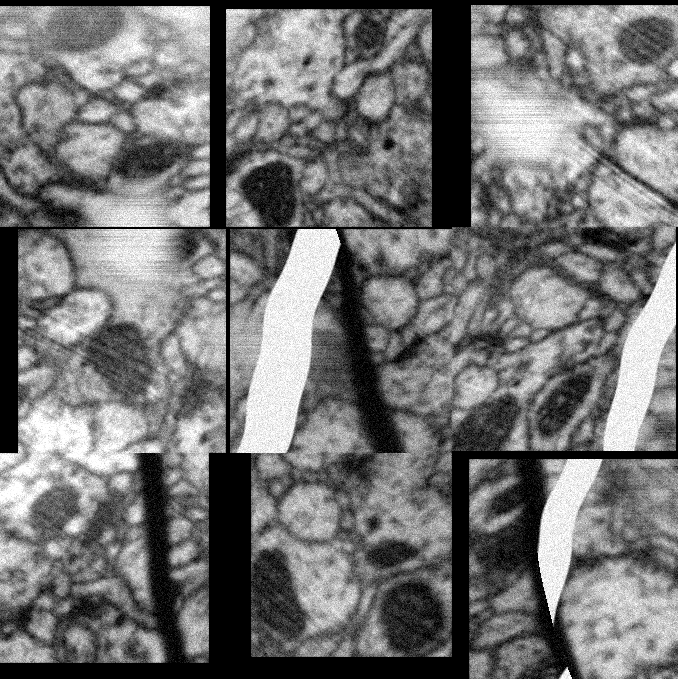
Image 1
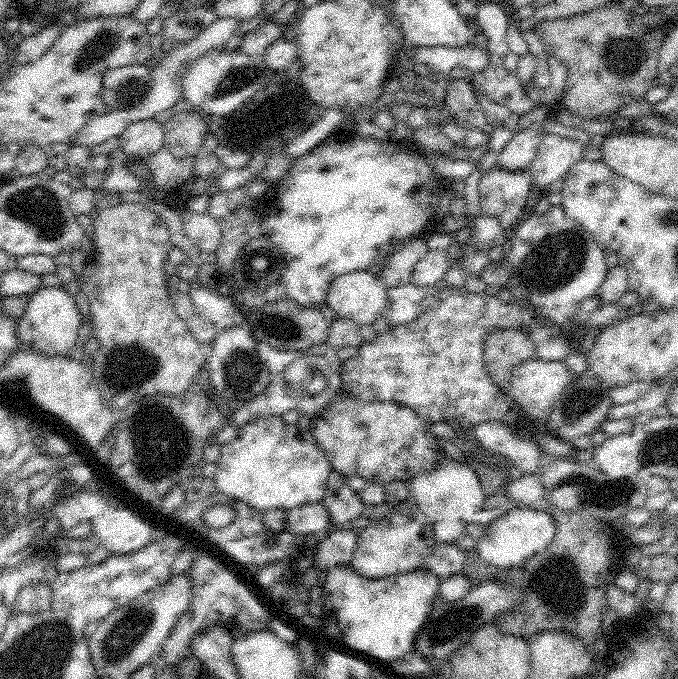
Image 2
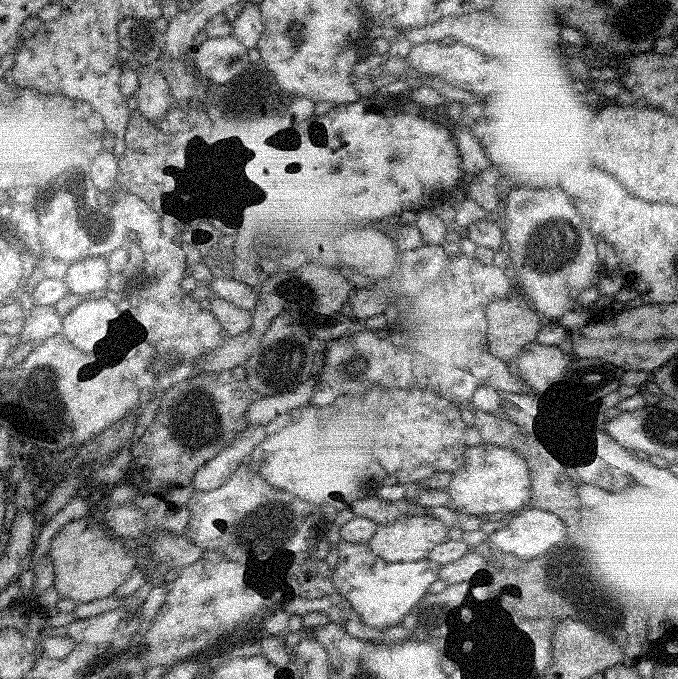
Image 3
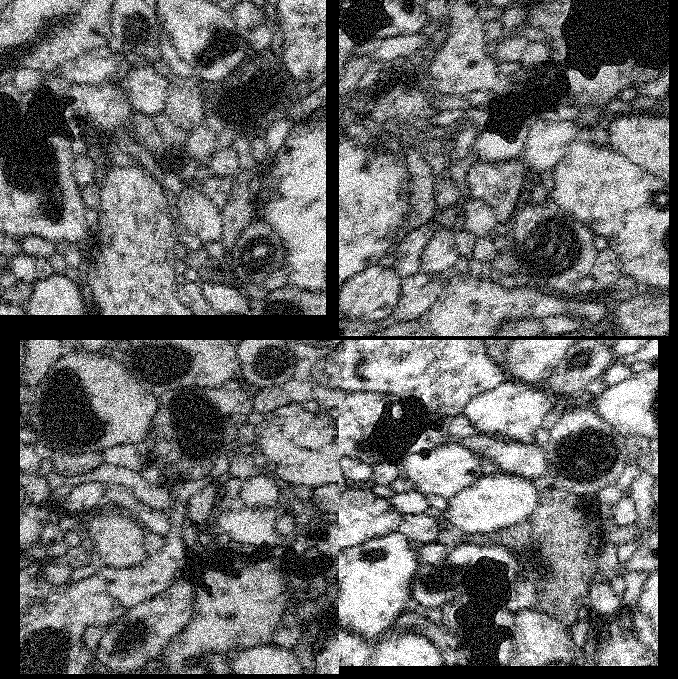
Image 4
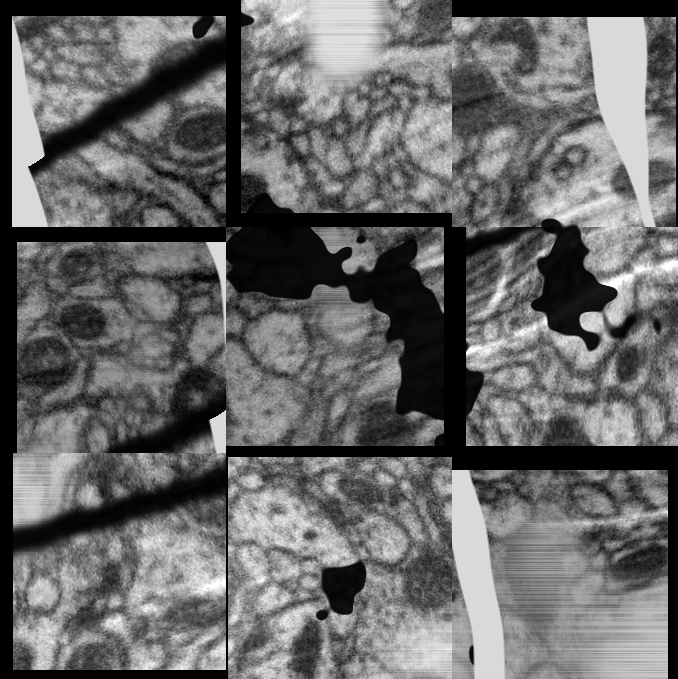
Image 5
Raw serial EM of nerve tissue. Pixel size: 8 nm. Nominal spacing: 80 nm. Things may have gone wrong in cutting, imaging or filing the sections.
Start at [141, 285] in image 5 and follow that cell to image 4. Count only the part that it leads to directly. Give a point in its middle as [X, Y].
[370, 294]

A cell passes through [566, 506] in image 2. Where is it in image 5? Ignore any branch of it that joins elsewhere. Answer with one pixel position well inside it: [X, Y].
[592, 501]

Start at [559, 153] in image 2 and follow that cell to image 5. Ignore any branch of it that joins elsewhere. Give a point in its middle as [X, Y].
[375, 154]

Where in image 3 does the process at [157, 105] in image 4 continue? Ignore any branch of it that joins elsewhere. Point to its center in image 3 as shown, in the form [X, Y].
[153, 94]

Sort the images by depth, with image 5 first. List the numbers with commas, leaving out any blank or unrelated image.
5, 3, 1, 2, 4

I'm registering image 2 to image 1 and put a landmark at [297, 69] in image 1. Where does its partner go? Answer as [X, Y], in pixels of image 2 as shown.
[46, 113]

